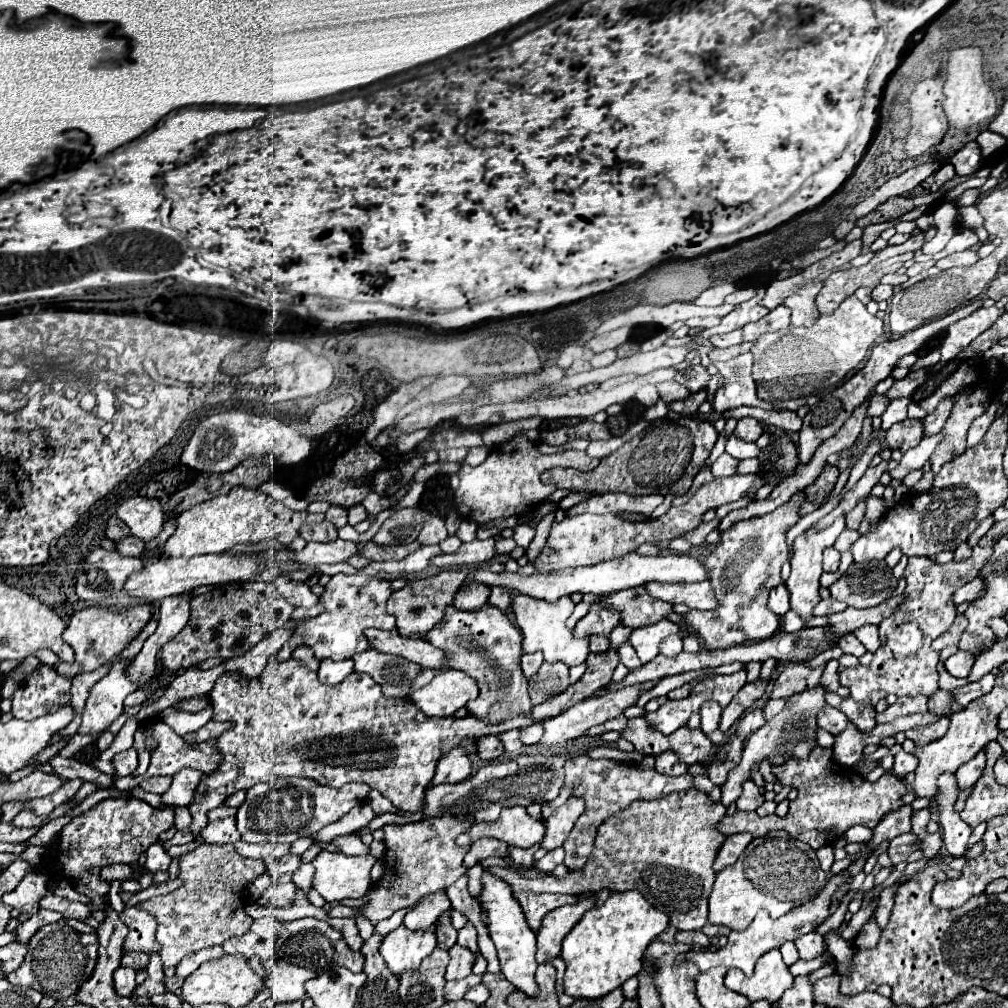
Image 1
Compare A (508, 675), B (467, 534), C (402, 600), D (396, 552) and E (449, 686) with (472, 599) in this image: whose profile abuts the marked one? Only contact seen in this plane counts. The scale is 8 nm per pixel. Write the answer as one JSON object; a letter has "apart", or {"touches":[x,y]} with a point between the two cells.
{"A":{"touches":[468,610]},"B":"apart","C":{"touches":[456,593]},"D":"apart","E":"apart"}

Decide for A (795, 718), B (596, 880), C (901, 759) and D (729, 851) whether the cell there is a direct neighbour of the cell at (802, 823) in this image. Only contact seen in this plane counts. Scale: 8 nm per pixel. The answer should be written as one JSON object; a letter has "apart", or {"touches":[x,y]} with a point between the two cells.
{"A":{"touches":[796,757]},"B":{"touches":[719,829]},"C":{"touches":[896,775]},"D":{"touches":[742,831]}}

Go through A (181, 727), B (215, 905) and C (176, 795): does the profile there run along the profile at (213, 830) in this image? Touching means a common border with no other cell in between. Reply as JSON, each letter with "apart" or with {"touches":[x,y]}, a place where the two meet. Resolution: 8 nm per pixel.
{"A":"apart","B":{"touches":[218,843]},"C":"apart"}

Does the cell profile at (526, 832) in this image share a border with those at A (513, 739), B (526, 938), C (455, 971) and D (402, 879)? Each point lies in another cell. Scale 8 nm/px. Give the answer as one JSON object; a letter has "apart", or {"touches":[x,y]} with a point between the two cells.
{"A":"apart","B":"apart","C":"apart","D":{"touches":[460,834]}}

